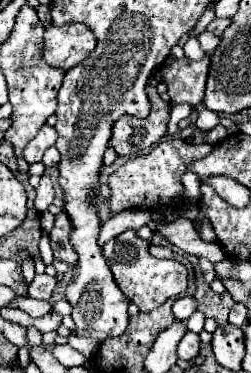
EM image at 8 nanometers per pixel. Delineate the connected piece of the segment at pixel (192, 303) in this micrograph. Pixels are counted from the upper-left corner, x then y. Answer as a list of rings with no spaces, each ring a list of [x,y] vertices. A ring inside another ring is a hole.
[[[182,296],[174,302],[172,312],[178,320],[188,320],[196,312],[196,306],[198,306],[198,302],[196,302],[194,296]]]

